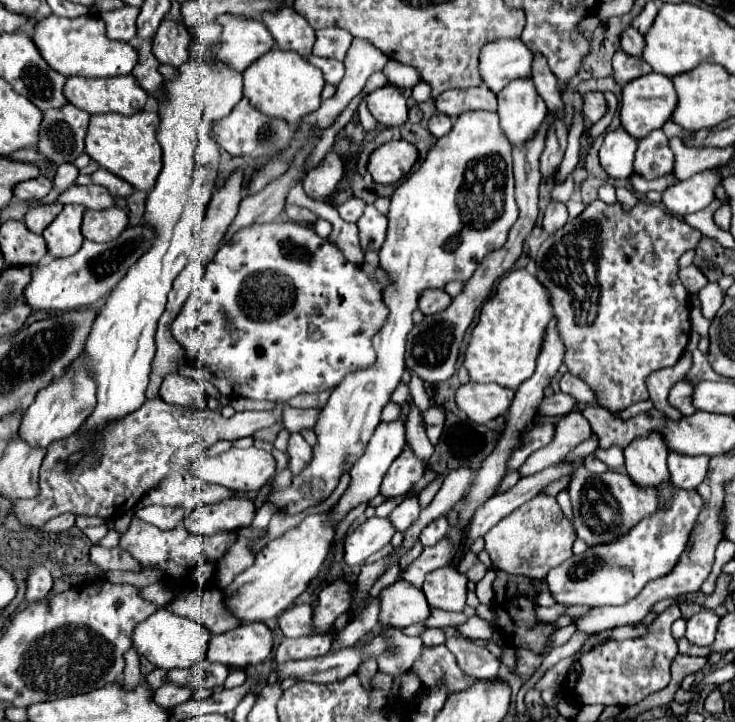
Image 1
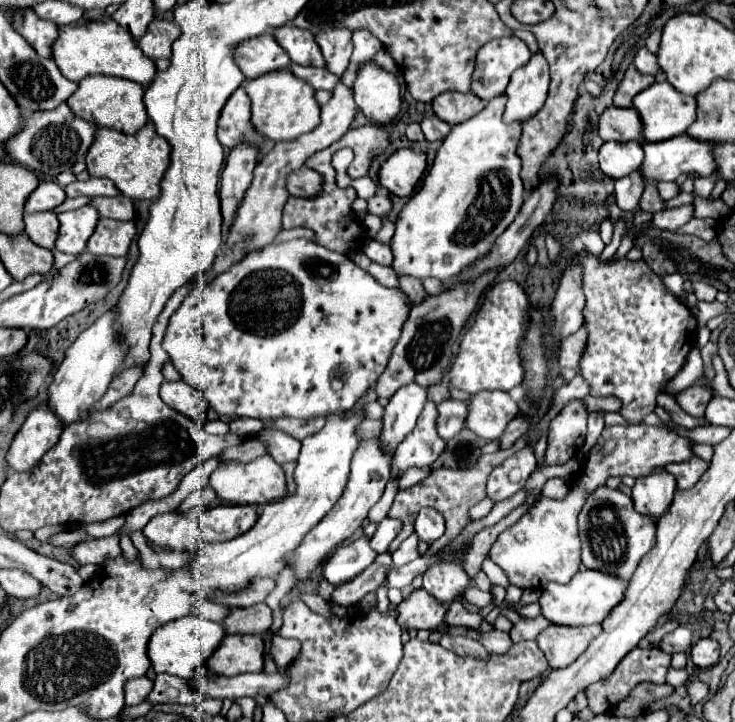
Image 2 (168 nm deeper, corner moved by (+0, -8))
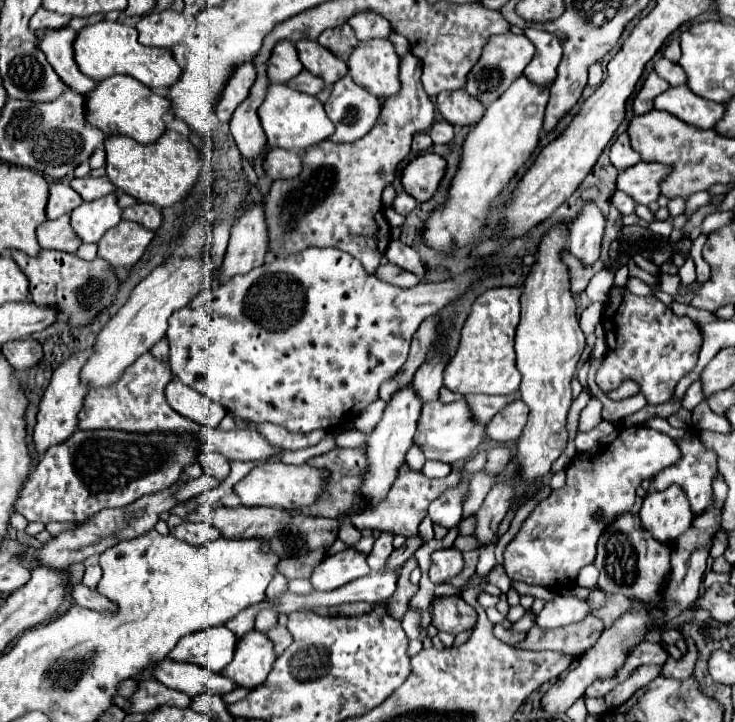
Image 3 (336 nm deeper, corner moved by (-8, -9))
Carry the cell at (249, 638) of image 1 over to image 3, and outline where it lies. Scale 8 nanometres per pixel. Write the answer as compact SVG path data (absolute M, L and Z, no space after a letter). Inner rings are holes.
M251 631L239 639L239 649L235 649L235 661L223 669L223 677L229 677L233 683L253 689L261 685L277 655L273 651L273 643L261 631Z

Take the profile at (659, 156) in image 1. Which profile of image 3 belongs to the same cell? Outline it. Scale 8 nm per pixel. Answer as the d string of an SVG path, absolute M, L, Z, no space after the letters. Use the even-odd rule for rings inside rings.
M615 191L615 195L611 197L611 205L621 213L621 215L631 215L635 211L635 201L631 201L631 197L627 197L625 193Z

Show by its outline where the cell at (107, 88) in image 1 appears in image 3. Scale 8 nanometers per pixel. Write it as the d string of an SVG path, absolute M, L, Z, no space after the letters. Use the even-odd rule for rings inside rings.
M115 75L107 81L101 81L87 95L87 121L91 121L91 125L97 129L103 129L105 135L123 135L135 139L137 143L151 145L167 131L169 121L173 121L173 111L171 103L165 97L155 95L135 77Z

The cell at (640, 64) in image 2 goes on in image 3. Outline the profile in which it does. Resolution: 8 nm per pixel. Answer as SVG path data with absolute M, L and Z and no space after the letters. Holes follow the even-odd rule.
M659 57L655 61L655 73L659 77L663 77L671 87L677 87L677 85L687 85L687 75L683 71L683 67L679 63L673 63L665 57Z

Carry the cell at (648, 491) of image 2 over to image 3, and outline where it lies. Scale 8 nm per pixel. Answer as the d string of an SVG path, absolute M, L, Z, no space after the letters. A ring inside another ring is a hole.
M671 485L671 489L665 489L663 493L649 491L643 499L639 517L643 529L647 529L655 541L663 545L673 543L691 527L693 521L687 497L683 497L683 491L677 485Z

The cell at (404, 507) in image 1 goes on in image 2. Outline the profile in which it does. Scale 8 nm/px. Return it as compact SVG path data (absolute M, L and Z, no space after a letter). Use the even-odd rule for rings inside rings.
M385 518L383 522L379 522L377 532L371 538L371 548L375 548L375 552L383 554L387 550L387 546L397 538L397 534L401 532L403 522L397 518Z

